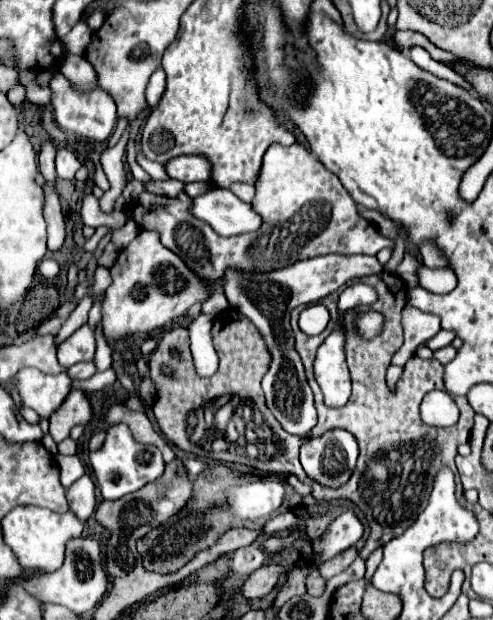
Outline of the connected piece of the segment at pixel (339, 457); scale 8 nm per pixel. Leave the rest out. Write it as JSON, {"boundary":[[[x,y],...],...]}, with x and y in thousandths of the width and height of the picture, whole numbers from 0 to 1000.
{"boundary":[[[671,694],[611,719],[611,752],[627,771],[659,784],[692,784],[708,774],[724,745],[724,710],[704,694]]]}

